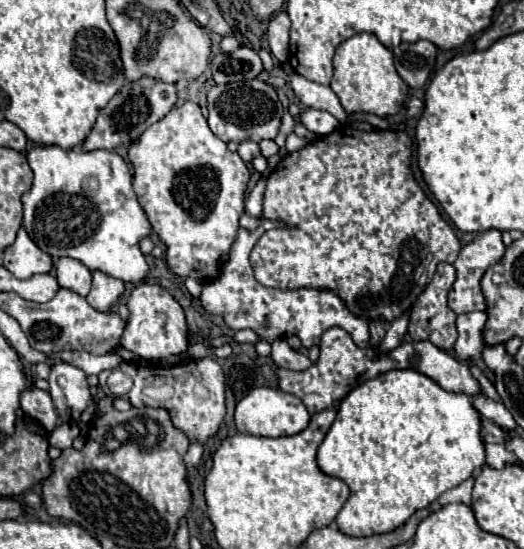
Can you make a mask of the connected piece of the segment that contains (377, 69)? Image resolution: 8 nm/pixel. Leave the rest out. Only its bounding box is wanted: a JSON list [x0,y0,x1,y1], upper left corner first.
[330,33,408,119]

